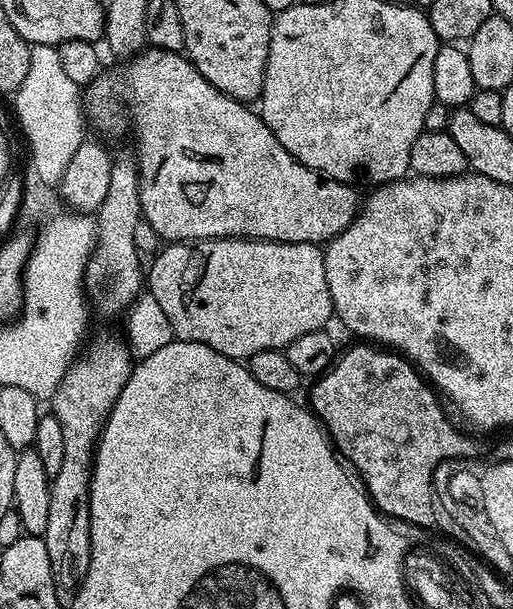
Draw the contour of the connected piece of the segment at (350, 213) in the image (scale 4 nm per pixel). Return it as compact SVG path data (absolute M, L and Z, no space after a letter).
M149 47L147 50L131 57L127 61L128 64L124 68L124 77L120 80L120 85L116 88L117 100L112 96L96 96L92 100L92 110L90 106L90 116L96 119L96 124L102 131L108 132L113 128L114 131L120 132L127 126L128 120L132 123L132 132L136 135L136 148L134 147L134 155L137 165L140 169L140 210L143 219L148 223L151 228L158 230L161 241L164 242L195 242L197 240L273 240L274 242L306 242L307 244L318 244L321 246L327 245L328 241L334 239L338 234L342 234L342 230L346 230L346 226L350 226L350 222L354 222L356 213L360 210L362 203L361 193L356 193L357 189L351 184L340 184L337 180L331 180L329 176L322 176L319 172L310 170L302 162L298 162L286 150L286 146L282 146L282 142L278 142L278 138L274 138L274 134L270 130L270 126L266 126L266 122L259 114L259 111L253 110L252 112L247 103L230 98L226 94L222 94L222 90L218 90L210 82L206 82L206 78L202 78L200 71L188 61L188 57L178 52L167 52L161 48Z

